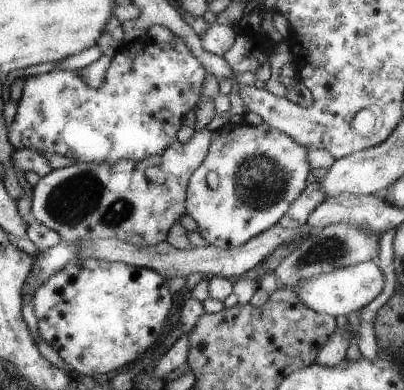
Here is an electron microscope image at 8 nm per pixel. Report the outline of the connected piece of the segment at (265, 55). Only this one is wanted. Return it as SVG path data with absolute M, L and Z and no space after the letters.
M237 23L232 29L236 33L237 40L227 53L222 56L229 63L229 67L235 73L255 73L267 62L275 51L277 44L260 31L251 31L246 25Z

